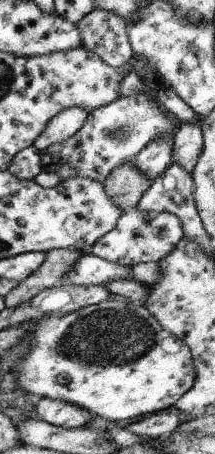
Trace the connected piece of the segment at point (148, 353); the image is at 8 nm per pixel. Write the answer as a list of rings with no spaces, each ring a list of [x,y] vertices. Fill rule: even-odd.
[[[122,296],[109,297],[98,305],[80,308],[61,318],[42,318],[30,327],[34,345],[16,367],[16,379],[26,395],[37,399],[62,400],[104,419],[118,421],[174,406],[196,381],[193,357],[184,340],[165,330],[146,306]]]

